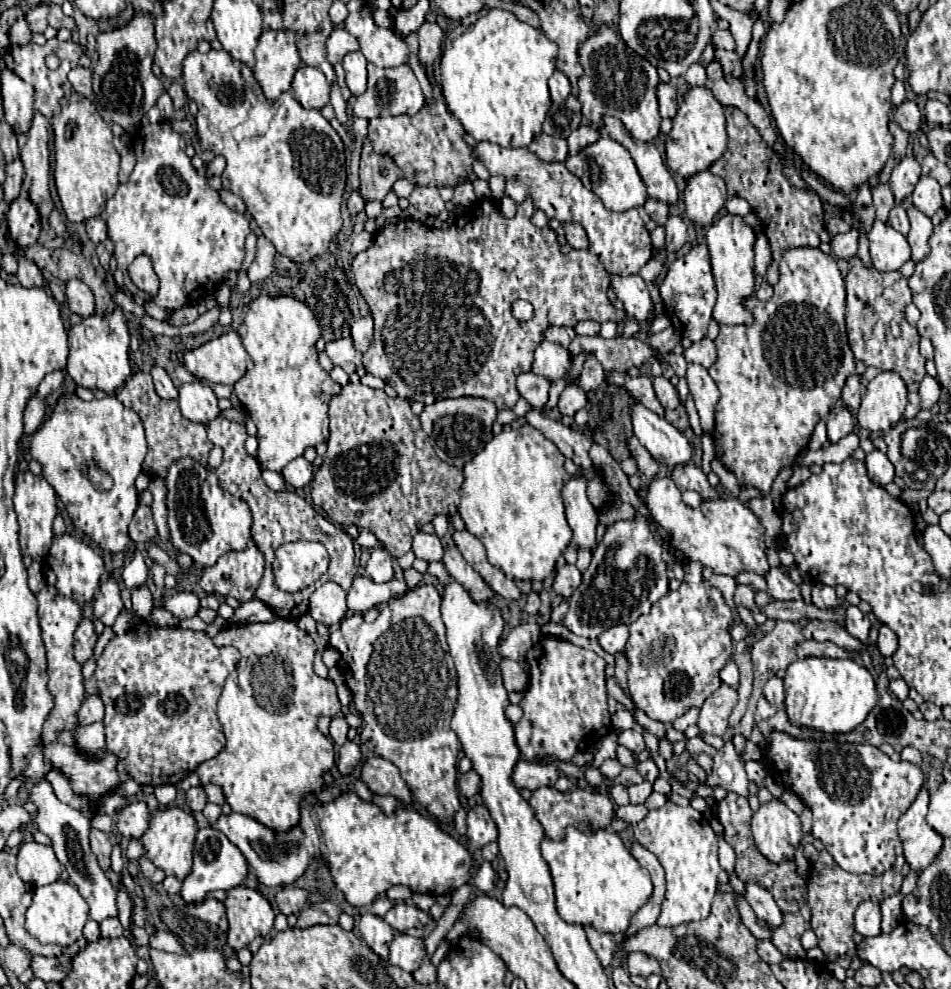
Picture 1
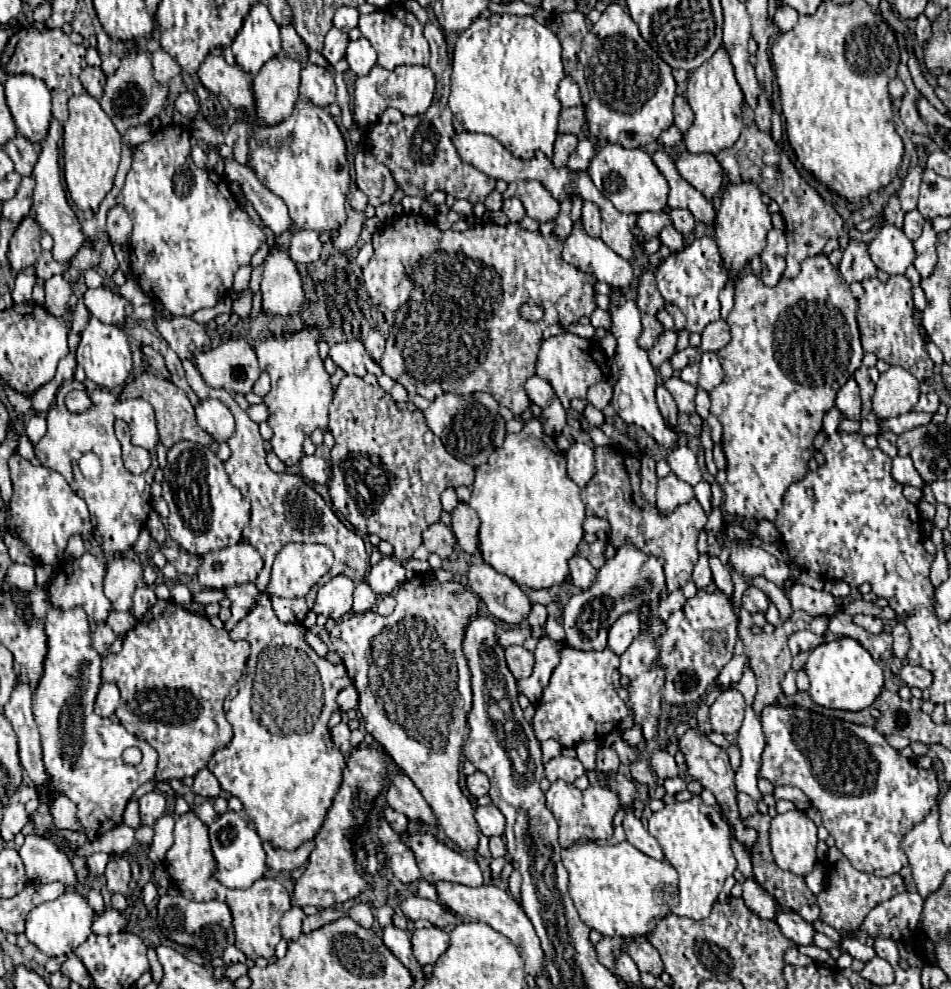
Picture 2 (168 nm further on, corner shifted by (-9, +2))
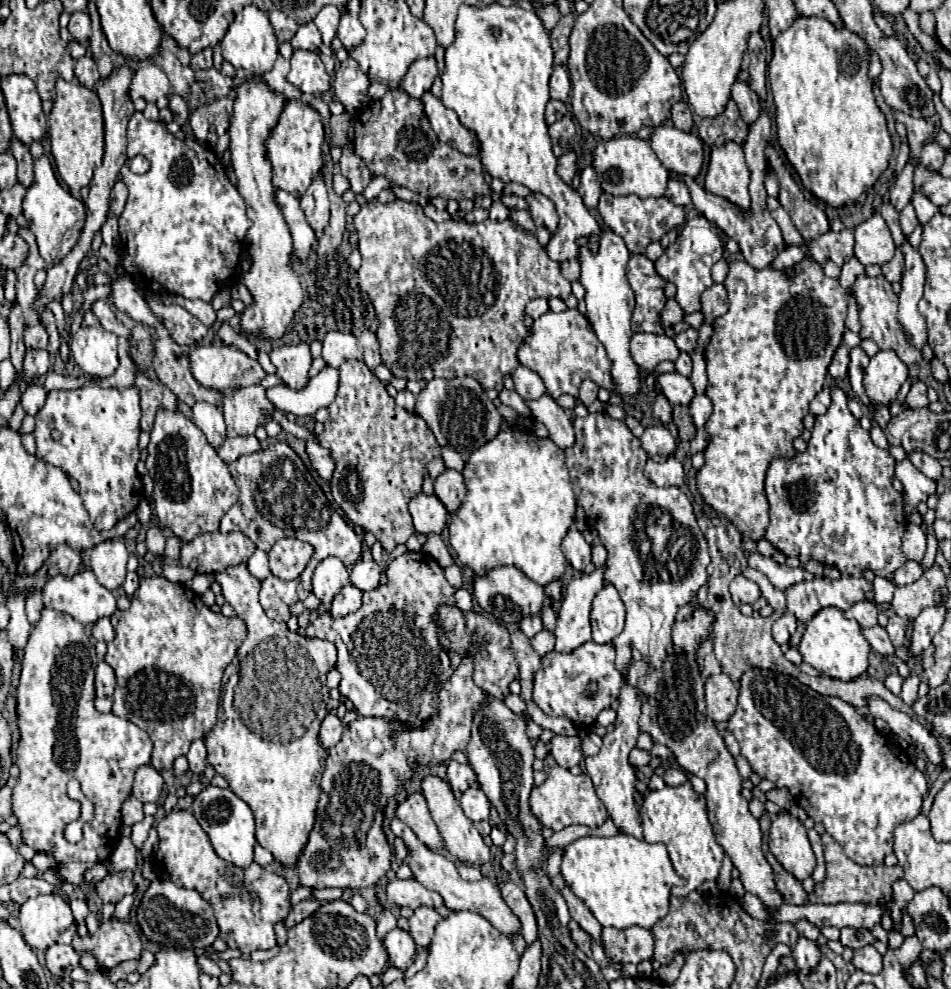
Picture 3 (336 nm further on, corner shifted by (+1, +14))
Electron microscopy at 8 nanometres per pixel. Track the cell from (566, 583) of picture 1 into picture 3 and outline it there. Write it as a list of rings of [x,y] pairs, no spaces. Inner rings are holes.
[[[570,528],[570,532],[566,534],[564,542],[562,542],[562,552],[568,560],[568,564],[578,570],[578,572],[586,572],[592,568],[590,562],[590,544],[586,544],[586,540],[582,538],[582,534],[576,528]]]

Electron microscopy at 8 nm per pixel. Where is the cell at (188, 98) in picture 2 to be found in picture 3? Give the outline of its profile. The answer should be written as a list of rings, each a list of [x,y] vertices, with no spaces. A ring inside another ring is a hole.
[[[172,94],[170,96],[170,110],[172,110],[172,114],[174,114],[174,120],[178,122],[178,124],[184,124],[186,122],[186,118],[190,116],[190,108],[188,108],[188,104],[186,104],[186,100],[182,98],[182,96],[178,96],[178,94]]]

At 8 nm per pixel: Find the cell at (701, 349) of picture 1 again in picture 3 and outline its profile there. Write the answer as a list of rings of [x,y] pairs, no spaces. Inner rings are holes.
[[[712,284],[708,290],[704,290],[700,312],[704,316],[704,324],[714,324],[716,318],[720,318],[720,316],[724,316],[724,312],[728,312],[726,288],[722,284]]]

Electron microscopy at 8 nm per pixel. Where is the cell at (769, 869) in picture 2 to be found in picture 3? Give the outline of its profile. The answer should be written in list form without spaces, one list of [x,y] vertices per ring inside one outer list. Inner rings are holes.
[[[766,812],[762,818],[760,818],[760,828],[762,828],[762,834],[764,834],[764,840],[762,840],[762,848],[764,848],[764,854],[766,854],[766,860],[770,862],[770,866],[774,868],[774,882],[776,882],[776,888],[778,892],[784,896],[784,902],[788,904],[804,904],[806,902],[806,892],[802,888],[802,882],[796,880],[790,872],[786,872],[782,868],[782,864],[770,854],[768,850],[768,826],[770,826],[770,814]]]

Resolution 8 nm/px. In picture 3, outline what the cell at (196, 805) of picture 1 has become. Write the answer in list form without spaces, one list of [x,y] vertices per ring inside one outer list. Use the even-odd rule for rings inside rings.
[[[194,740],[194,742],[192,742],[186,758],[188,758],[188,762],[190,762],[192,774],[196,774],[196,776],[204,774],[204,768],[208,766],[208,760],[206,760],[206,748],[204,748],[204,742],[202,742],[202,740]]]

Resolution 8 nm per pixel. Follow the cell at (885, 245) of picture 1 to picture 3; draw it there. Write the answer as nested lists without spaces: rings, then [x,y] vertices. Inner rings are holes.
[[[874,212],[874,216],[870,220],[862,222],[856,228],[854,254],[864,266],[868,266],[868,264],[884,266],[886,262],[892,260],[894,250],[896,250],[896,244],[892,240],[892,234],[890,234],[884,218],[878,212]]]

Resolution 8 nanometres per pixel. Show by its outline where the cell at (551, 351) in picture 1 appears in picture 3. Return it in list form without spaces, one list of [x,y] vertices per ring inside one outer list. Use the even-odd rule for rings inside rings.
[[[566,310],[560,314],[546,312],[534,320],[528,338],[518,350],[518,360],[522,366],[534,370],[544,380],[546,394],[554,400],[558,400],[560,394],[572,394],[576,398],[578,386],[586,378],[594,380],[602,388],[612,388],[614,384],[604,346],[592,332],[590,322],[578,310]]]

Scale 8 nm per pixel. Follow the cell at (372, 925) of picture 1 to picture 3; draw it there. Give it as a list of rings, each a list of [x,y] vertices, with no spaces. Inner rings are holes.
[[[394,928],[392,932],[388,932],[388,936],[384,936],[384,946],[392,966],[400,970],[406,970],[416,958],[416,944],[412,936],[400,928]]]

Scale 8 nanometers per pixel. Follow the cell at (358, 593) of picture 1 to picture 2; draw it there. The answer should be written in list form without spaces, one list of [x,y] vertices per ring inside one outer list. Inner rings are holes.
[[[366,582],[356,584],[352,610],[354,610],[354,612],[368,612],[368,610],[372,610],[374,606],[376,606],[376,594],[372,592],[372,588],[370,588]]]

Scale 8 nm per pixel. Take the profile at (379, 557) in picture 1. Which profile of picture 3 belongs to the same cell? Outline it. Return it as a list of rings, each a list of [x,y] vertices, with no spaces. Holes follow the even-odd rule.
[[[358,560],[352,568],[350,582],[358,586],[362,592],[370,592],[378,586],[380,582],[380,566],[374,560]]]

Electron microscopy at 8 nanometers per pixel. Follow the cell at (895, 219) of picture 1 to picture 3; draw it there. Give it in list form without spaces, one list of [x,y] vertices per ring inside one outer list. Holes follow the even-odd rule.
[[[908,204],[908,206],[900,212],[900,226],[902,226],[902,232],[904,232],[906,236],[910,236],[916,224],[918,224],[918,218],[916,218],[914,206],[912,206],[912,204]]]

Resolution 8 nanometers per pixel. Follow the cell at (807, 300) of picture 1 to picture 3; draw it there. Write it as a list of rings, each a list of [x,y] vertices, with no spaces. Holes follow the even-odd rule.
[[[806,256],[802,262],[794,264],[792,268],[784,268],[784,270],[776,270],[772,266],[764,268],[764,270],[754,270],[746,262],[738,262],[736,260],[736,262],[730,264],[730,272],[728,272],[728,276],[724,280],[724,286],[728,290],[730,308],[728,308],[728,312],[724,316],[720,316],[714,322],[714,334],[710,338],[710,344],[704,350],[706,374],[708,374],[706,396],[712,400],[714,412],[712,412],[710,420],[706,422],[706,430],[710,434],[710,444],[704,450],[706,466],[698,472],[696,488],[698,488],[698,494],[702,496],[704,504],[710,506],[716,514],[720,514],[720,516],[728,518],[732,524],[736,524],[736,528],[742,532],[744,538],[760,540],[764,536],[764,532],[766,532],[766,526],[768,526],[768,500],[766,500],[766,492],[764,492],[764,476],[766,476],[768,464],[774,458],[792,458],[792,456],[796,456],[796,450],[794,450],[792,442],[794,442],[794,438],[798,438],[804,432],[802,418],[804,418],[804,414],[808,414],[810,400],[822,390],[822,386],[826,382],[826,374],[828,374],[828,364],[832,362],[832,356],[836,354],[836,348],[840,348],[842,336],[846,332],[846,326],[844,326],[844,320],[846,320],[846,290],[840,286],[838,278],[828,278],[824,274],[822,266],[810,256]],[[788,270],[794,270],[796,276],[786,276]]]

